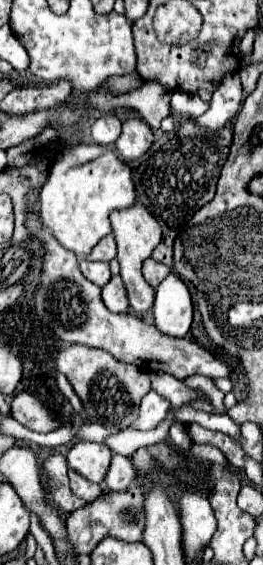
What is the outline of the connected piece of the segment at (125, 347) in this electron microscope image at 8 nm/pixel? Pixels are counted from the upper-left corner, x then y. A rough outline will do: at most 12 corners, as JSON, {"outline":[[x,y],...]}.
{"outline":[[40,223],[24,227],[44,247],[36,317],[56,339],[112,353],[176,379],[232,377],[188,339],[110,313],[100,287]]}

